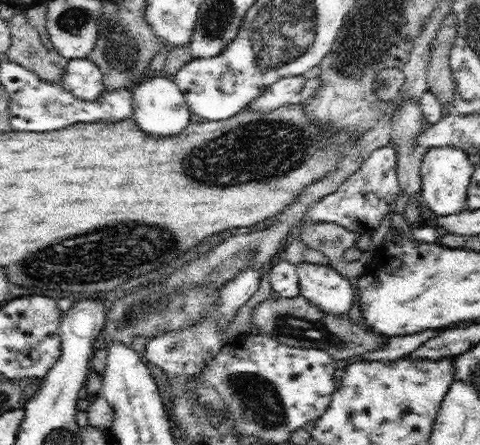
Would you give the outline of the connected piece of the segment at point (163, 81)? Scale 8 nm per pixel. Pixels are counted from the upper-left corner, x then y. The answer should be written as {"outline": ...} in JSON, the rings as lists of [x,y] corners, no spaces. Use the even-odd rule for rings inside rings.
{"outline":[[[164,74],[147,77],[140,84],[134,84],[131,91],[134,119],[140,130],[152,136],[174,136],[180,134],[190,124],[191,112],[184,95],[175,81]]]}

